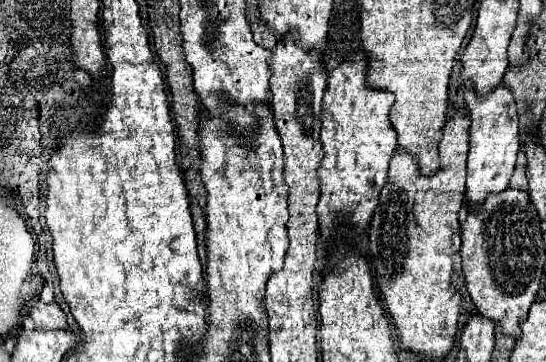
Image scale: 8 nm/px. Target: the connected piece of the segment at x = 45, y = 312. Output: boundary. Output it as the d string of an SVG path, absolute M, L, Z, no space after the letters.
M36 302L30 310L30 316L36 322L36 328L40 330L60 330L60 328L68 328L66 324L66 316L62 312L62 308L56 302L44 304L44 302Z

